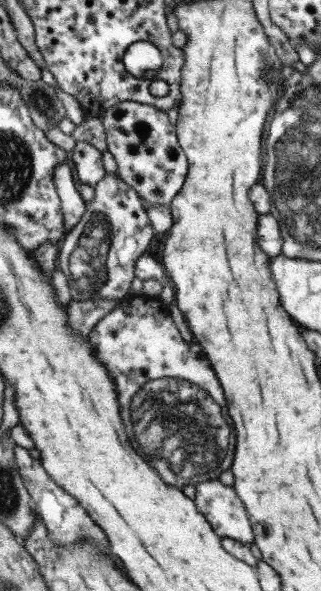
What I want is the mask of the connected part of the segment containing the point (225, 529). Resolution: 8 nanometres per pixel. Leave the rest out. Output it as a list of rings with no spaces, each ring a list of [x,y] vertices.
[[[219,479],[198,483],[194,502],[220,538],[253,543],[249,514],[233,486],[224,485]]]

